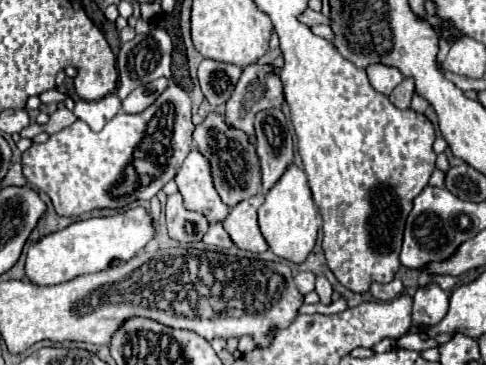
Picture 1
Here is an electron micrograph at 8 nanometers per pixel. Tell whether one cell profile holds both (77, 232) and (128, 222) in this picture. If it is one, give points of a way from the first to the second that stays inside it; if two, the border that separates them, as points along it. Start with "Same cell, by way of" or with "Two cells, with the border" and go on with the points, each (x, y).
Same cell, by way of (117, 231)

